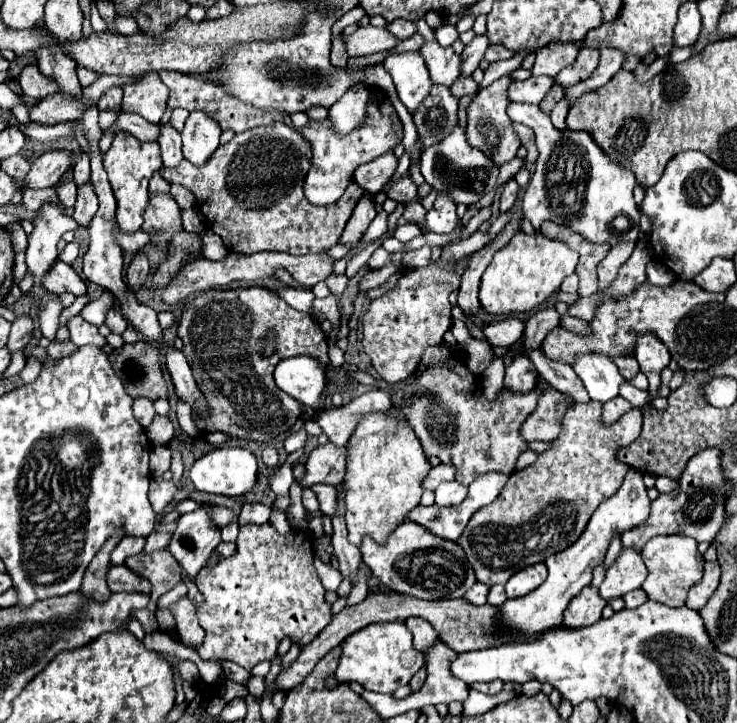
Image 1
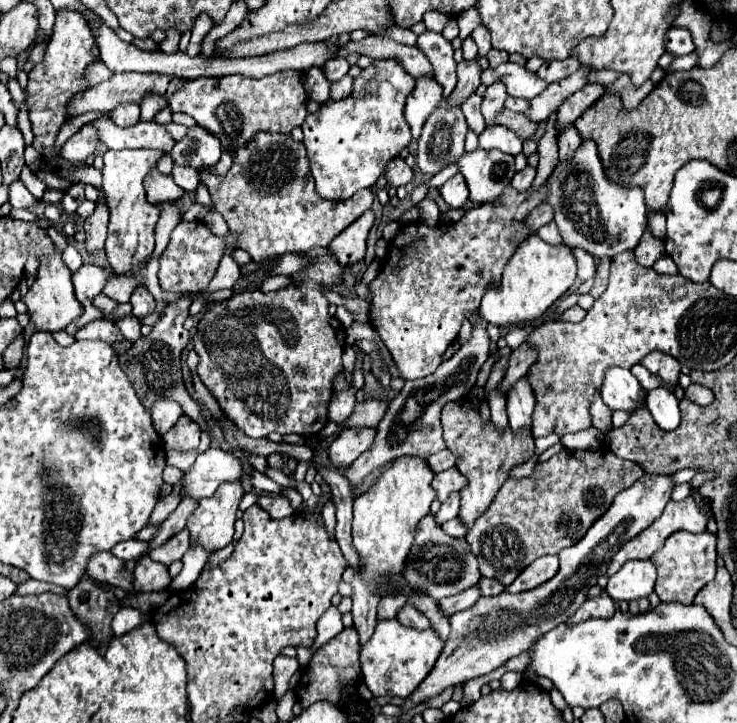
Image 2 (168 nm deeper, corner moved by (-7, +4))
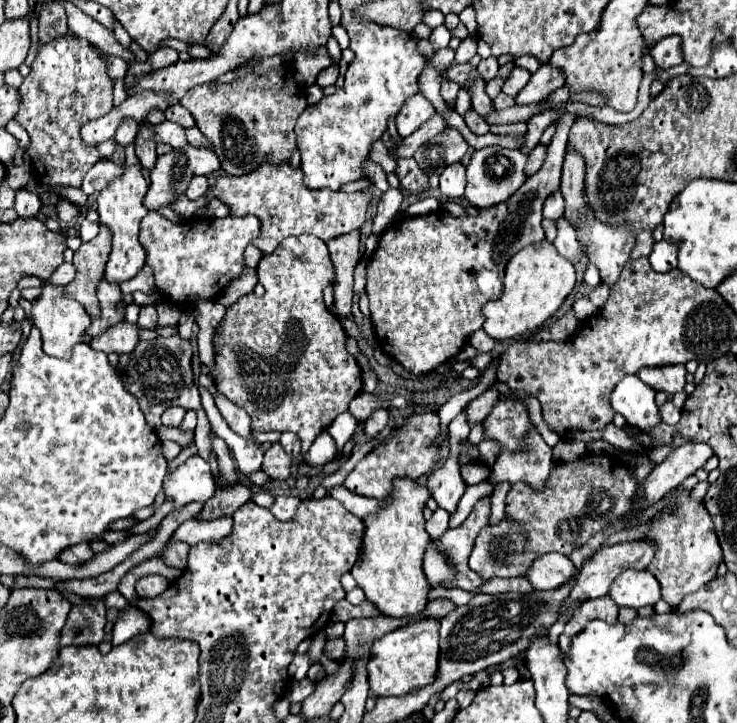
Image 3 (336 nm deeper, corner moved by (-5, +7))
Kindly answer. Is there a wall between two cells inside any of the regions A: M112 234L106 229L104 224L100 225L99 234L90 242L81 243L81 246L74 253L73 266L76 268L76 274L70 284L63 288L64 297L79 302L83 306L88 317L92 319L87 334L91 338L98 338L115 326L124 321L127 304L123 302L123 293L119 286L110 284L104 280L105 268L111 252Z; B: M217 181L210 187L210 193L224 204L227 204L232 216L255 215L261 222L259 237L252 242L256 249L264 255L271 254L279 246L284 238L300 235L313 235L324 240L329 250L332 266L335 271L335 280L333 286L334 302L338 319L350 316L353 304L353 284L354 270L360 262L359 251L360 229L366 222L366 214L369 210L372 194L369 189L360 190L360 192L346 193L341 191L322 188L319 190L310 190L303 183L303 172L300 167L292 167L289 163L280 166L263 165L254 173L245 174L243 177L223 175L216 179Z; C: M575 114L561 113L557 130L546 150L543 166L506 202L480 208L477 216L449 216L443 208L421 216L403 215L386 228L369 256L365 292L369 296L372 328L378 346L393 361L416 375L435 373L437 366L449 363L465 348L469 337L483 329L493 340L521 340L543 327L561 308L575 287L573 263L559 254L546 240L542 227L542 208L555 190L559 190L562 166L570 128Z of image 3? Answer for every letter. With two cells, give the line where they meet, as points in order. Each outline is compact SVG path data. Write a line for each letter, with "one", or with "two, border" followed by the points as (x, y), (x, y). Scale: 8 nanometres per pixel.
A: two, border (103, 280), (98, 284), (96, 294), (99, 302), (99, 314), (92, 319)
B: two, border (359, 231), (355, 229), (341, 236), (332, 237), (325, 242)
C: two, border (545, 239), (526, 245), (506, 262), (501, 295), (481, 309), (482, 328)

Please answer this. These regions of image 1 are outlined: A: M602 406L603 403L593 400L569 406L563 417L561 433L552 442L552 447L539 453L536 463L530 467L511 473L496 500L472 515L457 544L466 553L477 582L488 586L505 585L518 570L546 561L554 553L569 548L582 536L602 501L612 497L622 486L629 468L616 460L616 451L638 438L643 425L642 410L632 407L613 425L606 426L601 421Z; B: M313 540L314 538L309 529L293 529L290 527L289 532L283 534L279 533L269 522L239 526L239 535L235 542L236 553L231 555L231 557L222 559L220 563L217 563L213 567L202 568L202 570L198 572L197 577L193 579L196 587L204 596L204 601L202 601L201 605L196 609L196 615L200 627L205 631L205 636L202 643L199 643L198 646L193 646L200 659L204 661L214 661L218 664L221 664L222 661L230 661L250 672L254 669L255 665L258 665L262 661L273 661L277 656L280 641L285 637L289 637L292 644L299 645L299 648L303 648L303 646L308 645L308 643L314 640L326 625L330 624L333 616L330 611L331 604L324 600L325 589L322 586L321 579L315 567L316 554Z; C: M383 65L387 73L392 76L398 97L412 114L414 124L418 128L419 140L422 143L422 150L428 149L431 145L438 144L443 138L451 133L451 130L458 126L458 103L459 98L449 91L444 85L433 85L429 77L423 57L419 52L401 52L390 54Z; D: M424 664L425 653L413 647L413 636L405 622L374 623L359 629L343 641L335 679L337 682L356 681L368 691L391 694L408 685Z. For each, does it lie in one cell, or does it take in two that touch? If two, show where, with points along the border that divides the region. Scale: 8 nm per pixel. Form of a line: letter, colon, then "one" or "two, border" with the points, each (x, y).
A: one
B: one
C: two, border (433, 85), (422, 100), (413, 114)
D: one

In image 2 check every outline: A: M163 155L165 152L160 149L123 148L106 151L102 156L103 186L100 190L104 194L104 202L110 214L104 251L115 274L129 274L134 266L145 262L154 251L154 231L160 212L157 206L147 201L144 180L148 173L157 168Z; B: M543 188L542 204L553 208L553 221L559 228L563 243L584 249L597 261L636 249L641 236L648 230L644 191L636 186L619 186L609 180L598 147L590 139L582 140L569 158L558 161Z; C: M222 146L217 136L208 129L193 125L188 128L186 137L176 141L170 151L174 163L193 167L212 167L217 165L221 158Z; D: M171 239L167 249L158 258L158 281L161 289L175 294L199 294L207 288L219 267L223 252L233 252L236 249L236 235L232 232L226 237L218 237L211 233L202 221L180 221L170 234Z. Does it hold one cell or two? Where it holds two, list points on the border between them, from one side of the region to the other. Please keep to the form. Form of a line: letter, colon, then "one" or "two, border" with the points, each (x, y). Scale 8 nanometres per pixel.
A: one
B: one
C: one
D: one

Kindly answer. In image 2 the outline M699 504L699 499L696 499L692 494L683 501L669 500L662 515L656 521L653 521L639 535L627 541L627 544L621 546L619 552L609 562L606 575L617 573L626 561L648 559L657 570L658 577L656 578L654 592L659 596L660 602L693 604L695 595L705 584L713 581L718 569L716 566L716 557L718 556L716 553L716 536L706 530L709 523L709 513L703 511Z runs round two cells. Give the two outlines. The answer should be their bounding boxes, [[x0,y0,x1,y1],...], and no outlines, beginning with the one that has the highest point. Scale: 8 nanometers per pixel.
[[606,494,709,575],[650,530,717,604]]

